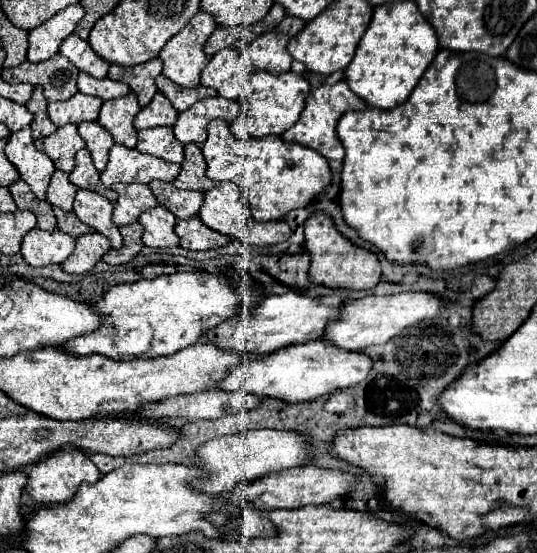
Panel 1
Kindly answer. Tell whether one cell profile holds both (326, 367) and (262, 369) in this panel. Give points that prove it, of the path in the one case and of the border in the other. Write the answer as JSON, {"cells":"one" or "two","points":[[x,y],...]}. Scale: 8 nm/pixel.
{"cells":"one","points":[[312,380]]}

